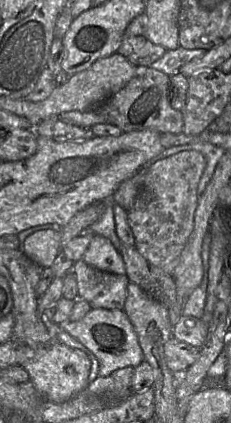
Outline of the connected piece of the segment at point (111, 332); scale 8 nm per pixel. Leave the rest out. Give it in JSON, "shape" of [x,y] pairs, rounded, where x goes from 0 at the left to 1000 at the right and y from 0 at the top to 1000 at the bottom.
{"shape":[[[394,730],[351,757],[299,757],[255,771],[424,849],[433,891],[485,889],[506,875],[541,868],[589,870],[623,853],[593,790],[537,733]]]}

